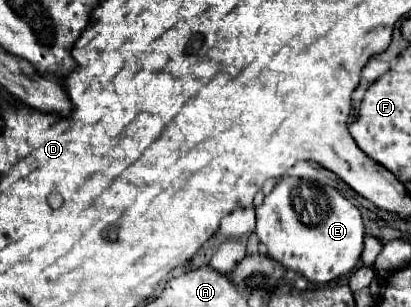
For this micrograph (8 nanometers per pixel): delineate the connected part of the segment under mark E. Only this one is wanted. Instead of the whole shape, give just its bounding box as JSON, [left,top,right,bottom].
[257,178,365,284]

